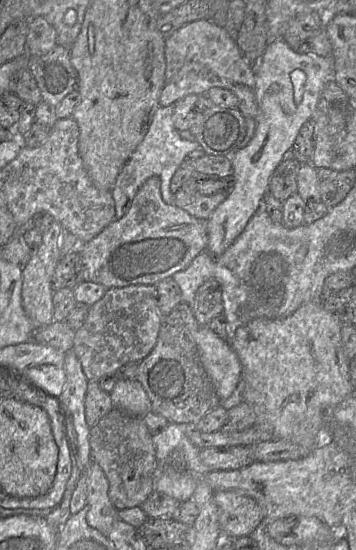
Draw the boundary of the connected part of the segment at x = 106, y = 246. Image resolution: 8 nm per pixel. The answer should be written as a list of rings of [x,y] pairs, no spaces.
[[[153,176],[146,180],[144,184],[138,190],[133,203],[128,210],[128,212],[119,220],[115,220],[105,227],[96,237],[90,240],[87,243],[79,244],[76,251],[81,256],[83,265],[84,265],[84,279],[87,282],[98,283],[104,286],[106,289],[110,288],[120,288],[127,287],[131,285],[156,285],[159,281],[171,277],[173,274],[185,270],[190,263],[196,258],[200,253],[206,251],[208,243],[208,234],[207,234],[207,220],[198,219],[190,214],[188,214],[183,209],[175,205],[167,205],[162,200],[161,196],[161,181],[157,176]]]

